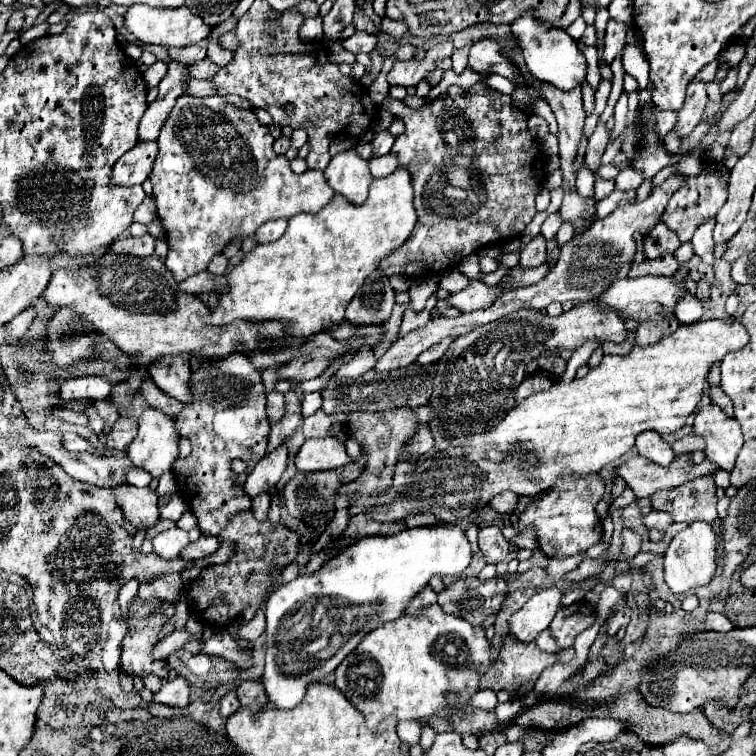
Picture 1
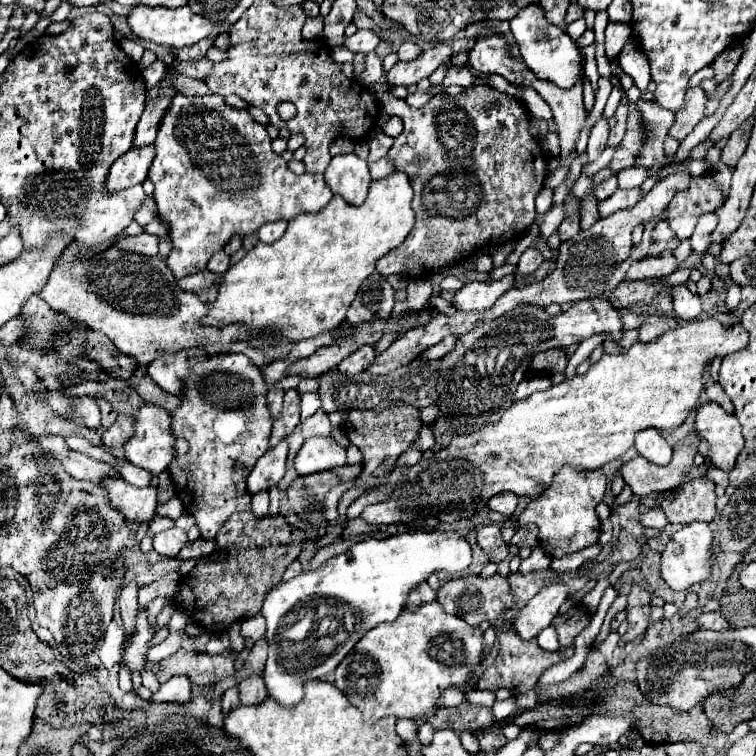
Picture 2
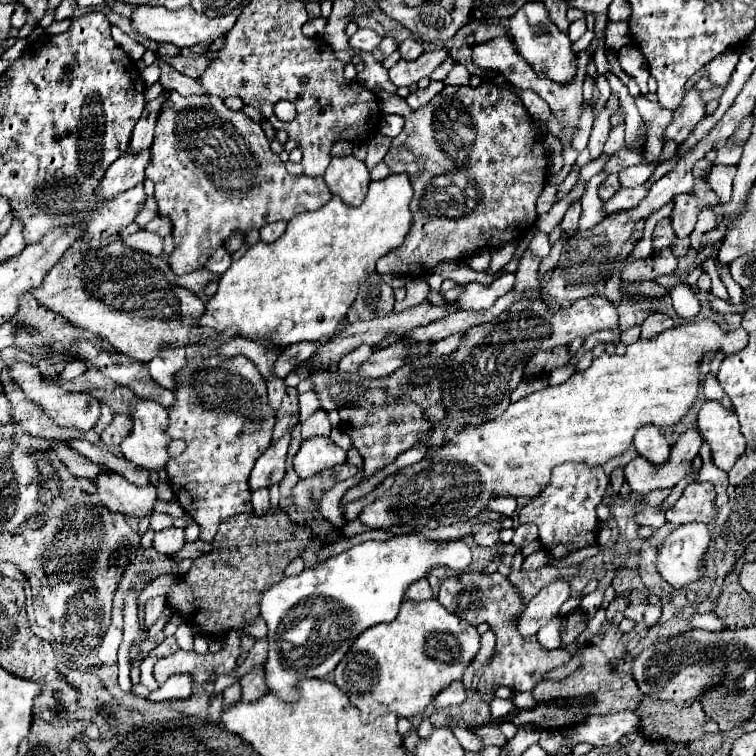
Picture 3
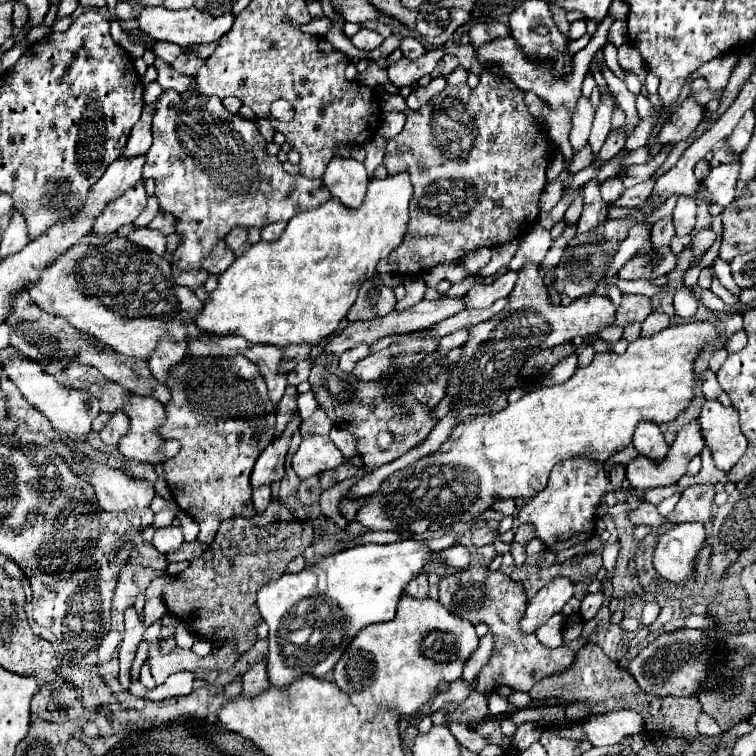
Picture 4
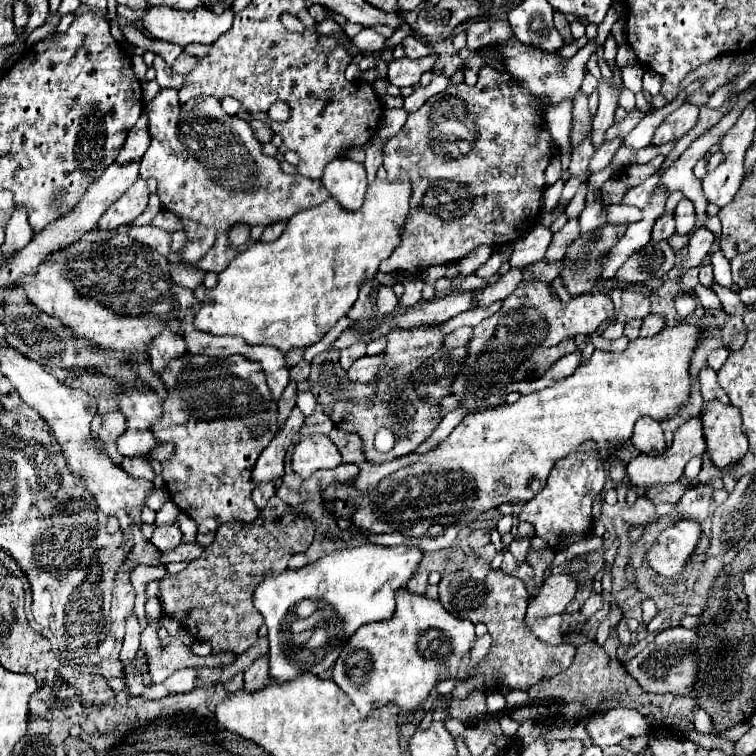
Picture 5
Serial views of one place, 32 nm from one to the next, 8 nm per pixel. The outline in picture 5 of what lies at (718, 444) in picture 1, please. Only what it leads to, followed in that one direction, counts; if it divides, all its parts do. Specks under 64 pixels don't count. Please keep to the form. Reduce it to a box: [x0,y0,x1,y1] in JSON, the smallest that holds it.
[702,402,748,468]

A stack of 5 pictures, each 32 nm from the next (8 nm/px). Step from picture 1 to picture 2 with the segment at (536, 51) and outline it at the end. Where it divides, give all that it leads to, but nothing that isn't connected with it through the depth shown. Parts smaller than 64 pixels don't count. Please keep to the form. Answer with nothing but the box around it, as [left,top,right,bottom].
[510,8,580,88]

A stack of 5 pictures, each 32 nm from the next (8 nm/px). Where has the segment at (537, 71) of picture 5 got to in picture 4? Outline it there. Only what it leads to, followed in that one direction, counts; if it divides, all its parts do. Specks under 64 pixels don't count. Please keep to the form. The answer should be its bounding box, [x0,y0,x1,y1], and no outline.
[476,14,616,112]

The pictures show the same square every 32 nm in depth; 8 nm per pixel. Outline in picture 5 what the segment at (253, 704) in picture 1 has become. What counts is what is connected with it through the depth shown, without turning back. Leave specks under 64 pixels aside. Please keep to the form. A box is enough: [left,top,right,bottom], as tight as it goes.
[244,654,270,692]

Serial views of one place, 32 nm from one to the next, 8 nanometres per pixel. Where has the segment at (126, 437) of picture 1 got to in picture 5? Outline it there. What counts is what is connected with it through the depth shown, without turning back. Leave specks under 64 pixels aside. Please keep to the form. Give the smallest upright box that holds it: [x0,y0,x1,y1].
[98,410,126,444]

